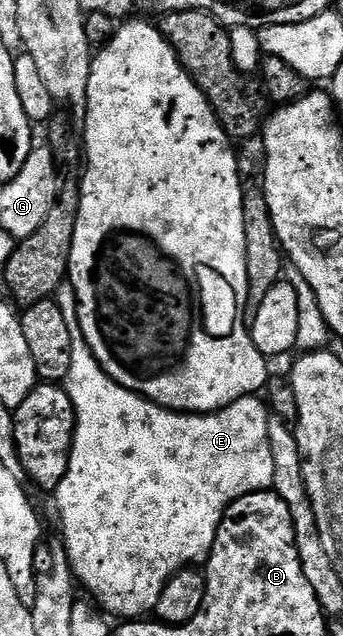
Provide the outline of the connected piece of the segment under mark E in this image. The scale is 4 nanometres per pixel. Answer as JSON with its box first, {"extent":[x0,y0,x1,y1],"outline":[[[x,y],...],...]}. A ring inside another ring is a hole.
{"extent":[55,360,275,620],"outline":[[[74,360],[64,388],[71,396],[71,404],[77,413],[77,427],[73,433],[73,447],[69,453],[67,476],[63,476],[59,488],[55,491],[55,498],[65,502],[66,508],[69,509],[69,535],[64,535],[63,541],[65,551],[69,553],[69,562],[73,565],[73,577],[82,587],[85,585],[97,597],[96,605],[106,615],[114,614],[117,620],[144,619],[156,611],[159,596],[163,596],[163,588],[179,571],[196,567],[208,559],[210,552],[213,551],[221,517],[225,515],[227,507],[243,496],[272,487],[275,463],[271,461],[269,447],[270,411],[260,397],[254,396],[235,400],[235,404],[216,410],[214,414],[181,414],[178,410],[157,406],[154,402],[146,400],[142,394],[123,388],[115,380],[111,380],[111,376],[107,376],[107,372],[98,362],[92,360],[86,362]]]}

